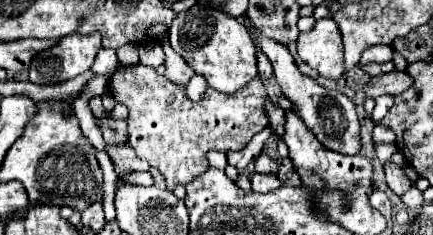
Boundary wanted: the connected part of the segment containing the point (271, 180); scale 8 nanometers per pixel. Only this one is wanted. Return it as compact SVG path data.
M254 174L252 176L252 190L256 192L270 192L280 188L280 180L270 174Z

